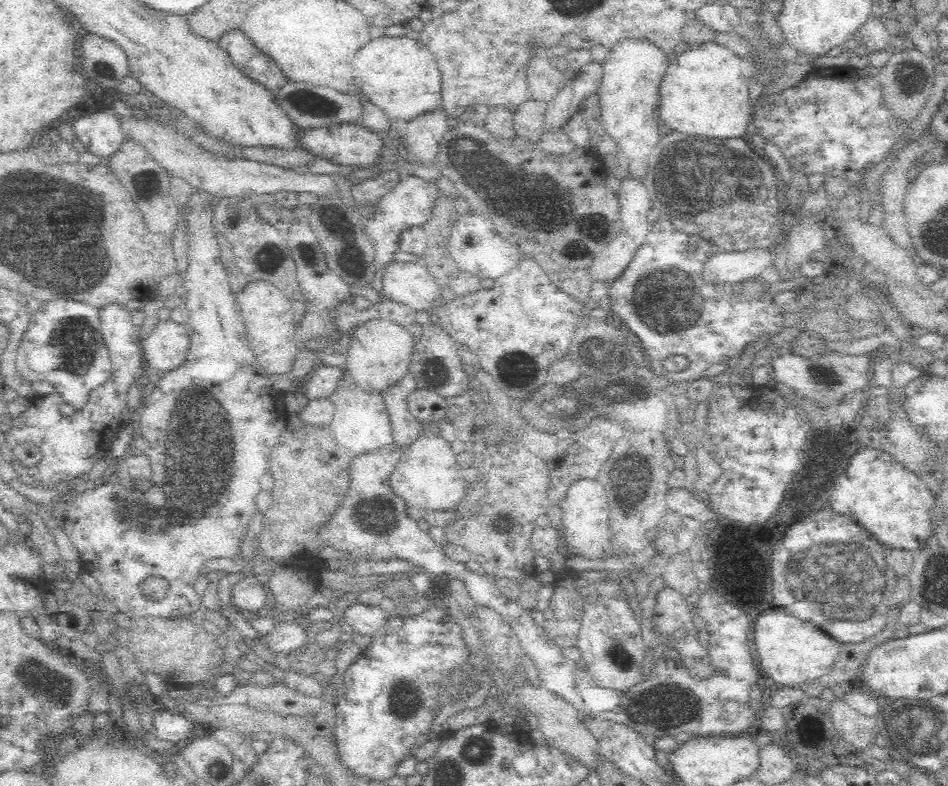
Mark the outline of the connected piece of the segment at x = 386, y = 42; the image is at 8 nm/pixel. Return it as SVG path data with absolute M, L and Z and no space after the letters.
M380 38L380 40L372 40L368 42L354 58L356 62L352 64L354 68L354 78L358 82L360 88L355 88L367 102L377 106L384 112L384 114L391 120L404 120L404 122L411 122L418 119L419 116L438 114L444 112L445 124L454 131L459 120L450 113L445 112L443 98L442 98L442 83L441 74L437 67L432 51L423 43L408 40L408 38Z

